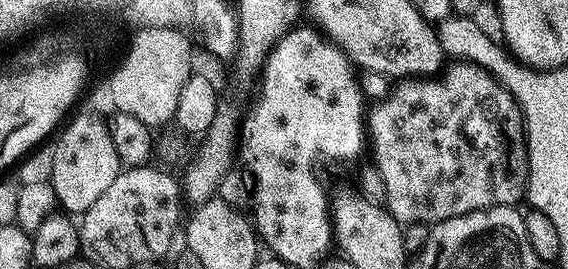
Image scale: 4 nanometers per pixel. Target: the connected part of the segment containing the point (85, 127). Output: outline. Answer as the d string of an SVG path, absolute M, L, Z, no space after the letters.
M82 113L68 125L61 130L62 134L57 134L59 137L50 157L48 180L54 188L58 205L66 208L63 210L67 214L81 215L96 203L96 199L100 199L100 195L104 195L104 191L108 191L108 187L112 187L112 183L116 183L124 166L116 155L116 143L112 143L107 118L105 121L94 113Z

